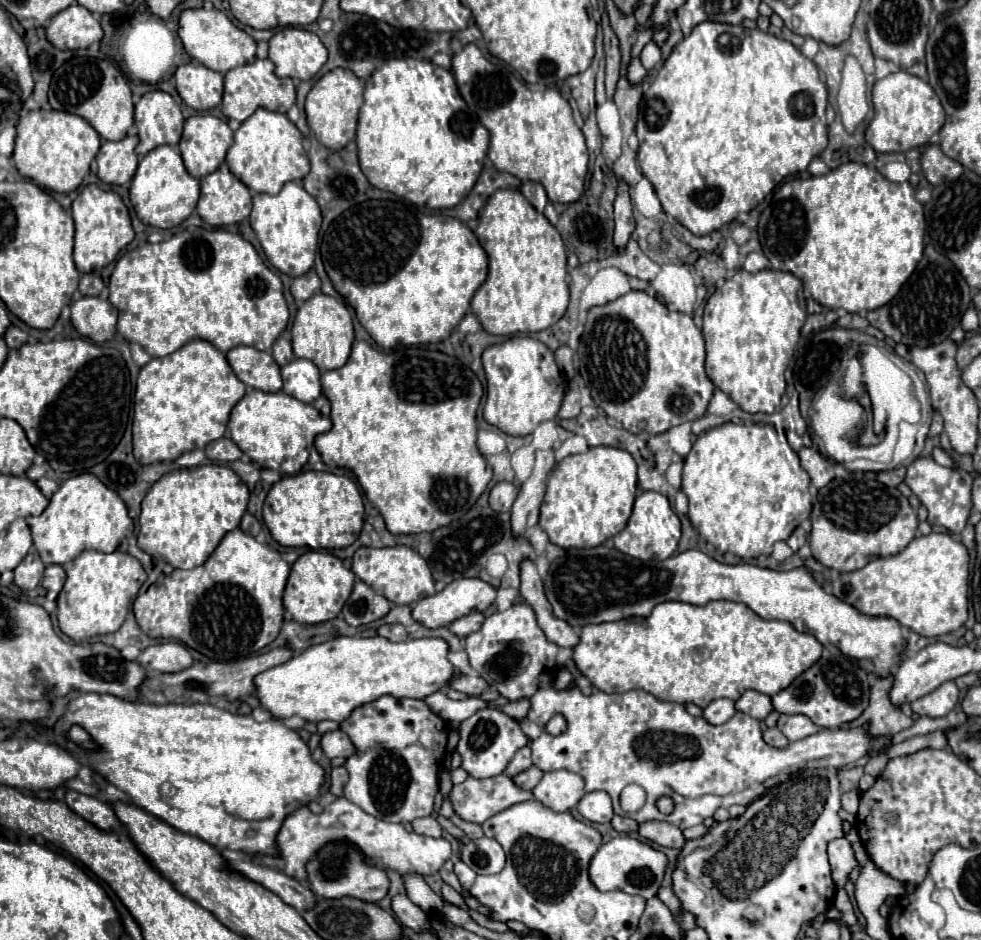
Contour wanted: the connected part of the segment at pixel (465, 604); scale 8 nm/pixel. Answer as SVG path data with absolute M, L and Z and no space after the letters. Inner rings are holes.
M480 578L452 580L442 592L416 602L412 616L426 628L440 628L468 612L486 612L494 600L496 588Z

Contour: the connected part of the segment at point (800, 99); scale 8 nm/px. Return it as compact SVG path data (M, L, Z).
M702 22L698 24L690 36L686 36L682 42L678 42L672 50L672 54L666 58L664 66L656 74L650 88L644 92L640 108L638 108L638 120L636 120L636 136L640 140L638 148L638 166L642 174L652 182L662 208L668 216L676 218L682 226L686 226L692 234L704 236L714 230L720 230L724 224L730 224L738 212L750 212L754 206L758 206L766 194L770 194L780 182L784 182L788 176L794 176L810 164L812 158L820 156L820 152L828 144L828 126L826 126L826 96L828 90L820 82L820 74L816 64L806 58L794 44L776 38L774 34L750 30L744 26L734 24L722 24L722 22Z

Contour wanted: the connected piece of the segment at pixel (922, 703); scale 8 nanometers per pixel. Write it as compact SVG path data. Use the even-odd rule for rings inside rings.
M944 682L934 692L914 700L912 712L918 716L930 716L930 718L942 718L948 716L958 702L958 686L954 682Z

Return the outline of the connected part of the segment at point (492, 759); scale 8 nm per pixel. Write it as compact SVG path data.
M484 708L474 712L458 726L458 734L460 734L460 744L456 750L460 750L462 768L474 778L490 778L502 774L508 762L512 760L512 756L516 754L516 750L524 748L530 742L530 738L520 730L518 720L494 708Z

